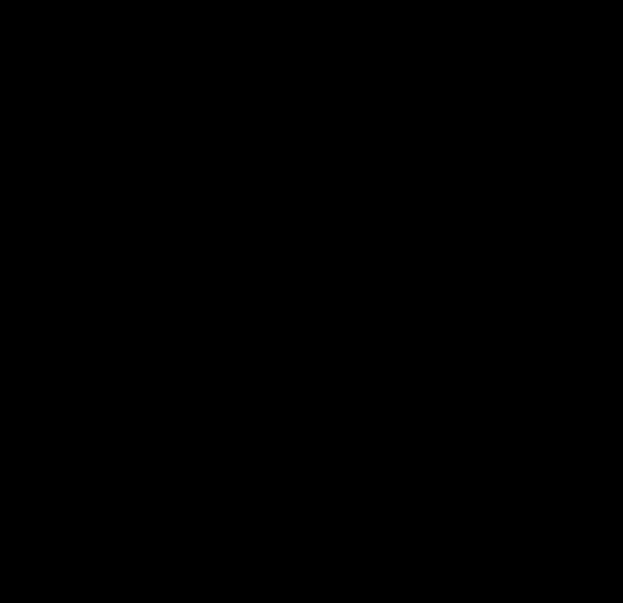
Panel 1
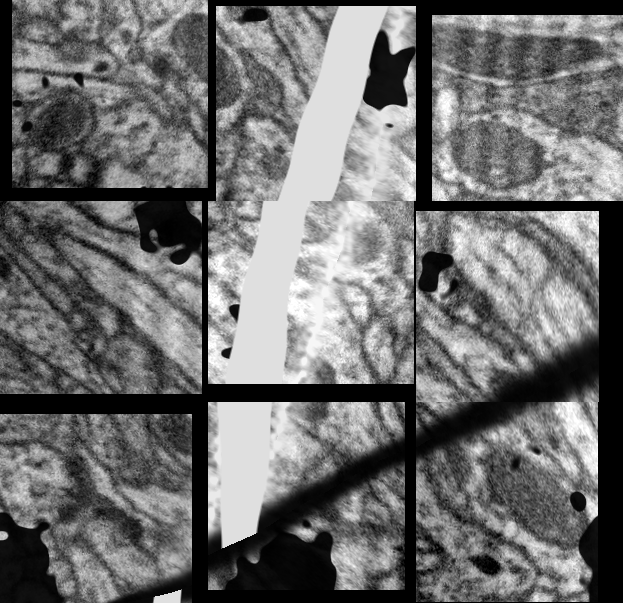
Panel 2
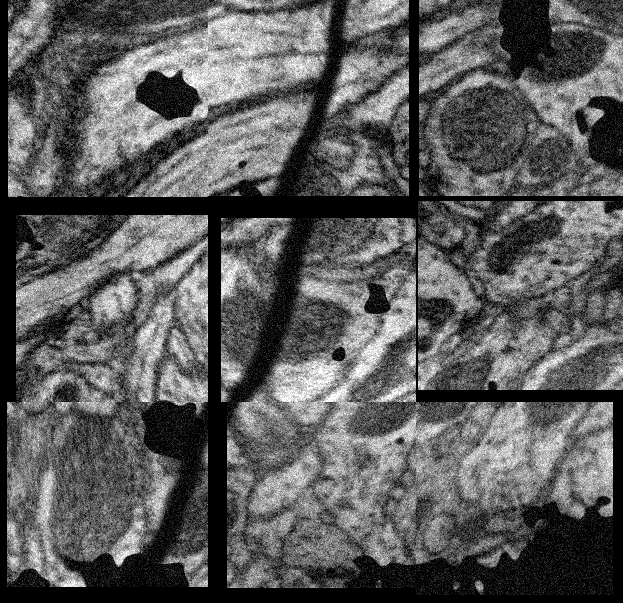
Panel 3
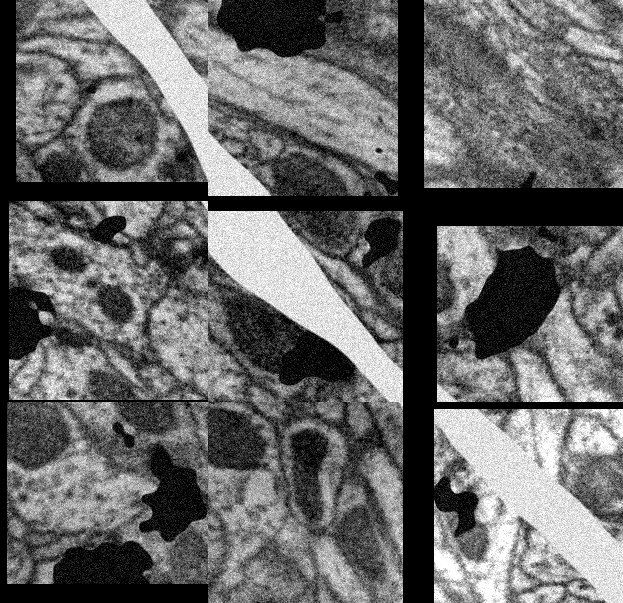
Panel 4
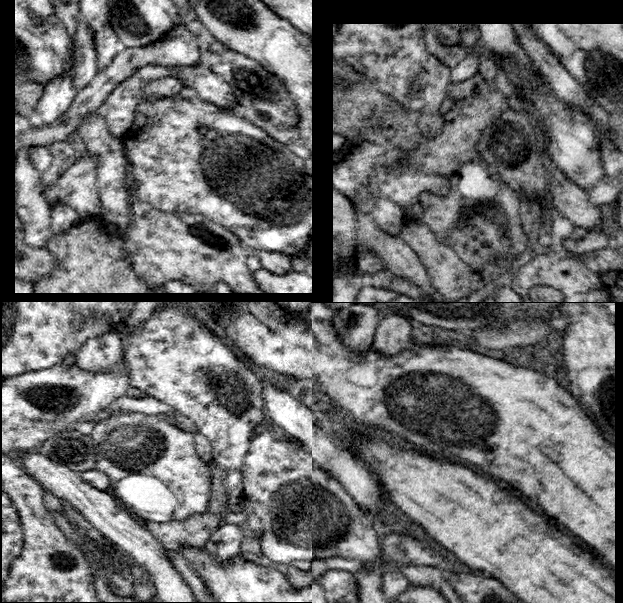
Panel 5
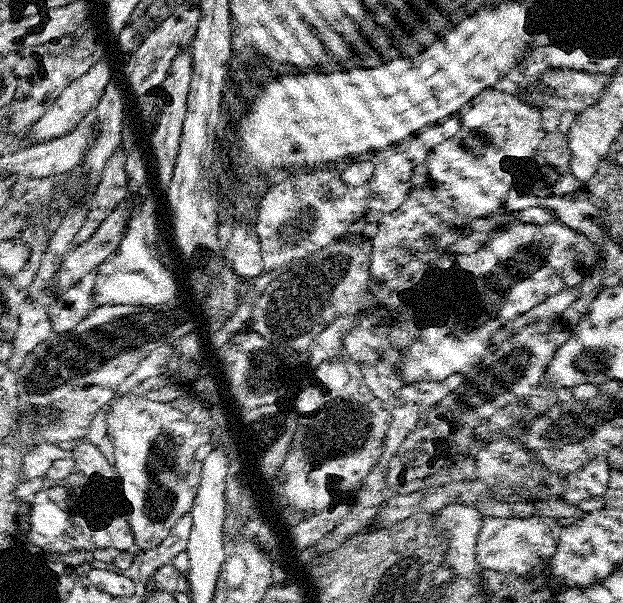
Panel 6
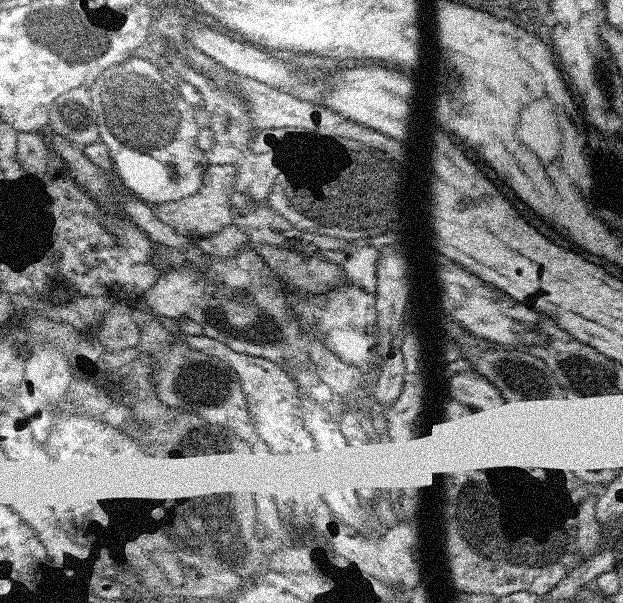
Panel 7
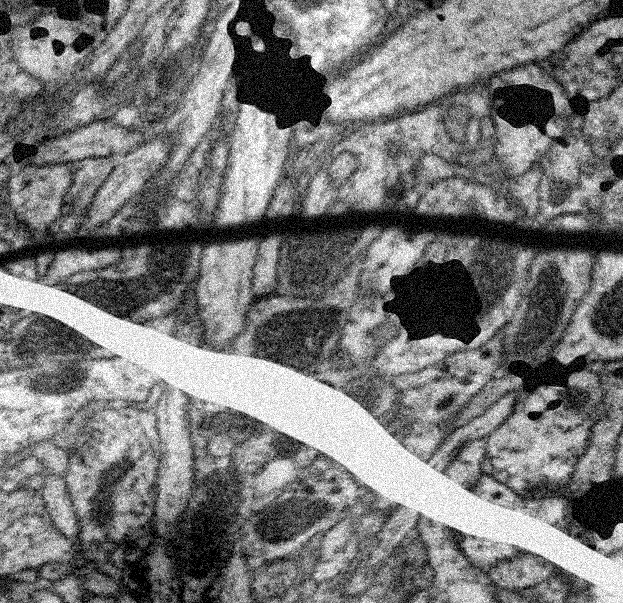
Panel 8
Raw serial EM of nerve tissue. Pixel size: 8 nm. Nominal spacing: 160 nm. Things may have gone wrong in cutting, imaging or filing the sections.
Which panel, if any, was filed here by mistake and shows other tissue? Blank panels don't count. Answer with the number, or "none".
none

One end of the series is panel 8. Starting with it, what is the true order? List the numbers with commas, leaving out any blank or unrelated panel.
8, 6, 4, 3, 7, 5, 2

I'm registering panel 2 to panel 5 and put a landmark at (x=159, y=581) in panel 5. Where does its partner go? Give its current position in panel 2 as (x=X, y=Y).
(x=109, y=281)

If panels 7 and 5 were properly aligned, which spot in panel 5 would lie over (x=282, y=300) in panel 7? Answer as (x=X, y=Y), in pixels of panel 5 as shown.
(x=577, y=43)

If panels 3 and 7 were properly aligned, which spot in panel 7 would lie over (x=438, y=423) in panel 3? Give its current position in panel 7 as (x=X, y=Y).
(x=201, y=412)

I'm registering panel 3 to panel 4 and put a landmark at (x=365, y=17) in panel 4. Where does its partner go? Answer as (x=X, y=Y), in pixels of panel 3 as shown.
(x=294, y=31)

